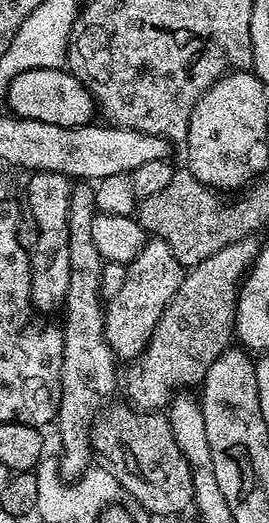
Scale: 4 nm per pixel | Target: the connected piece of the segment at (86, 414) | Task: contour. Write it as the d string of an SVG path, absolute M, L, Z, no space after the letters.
M81 181L71 193L69 210L69 237L67 249L71 252L71 281L67 285L63 316L63 369L61 370L61 404L57 410L55 428L61 434L61 455L59 466L61 477L66 481L78 478L91 466L89 431L95 417L114 398L113 390L118 390L117 366L119 360L114 355L105 336L105 313L101 292L101 270L103 260L91 233L91 221L99 214L97 192L88 182Z

